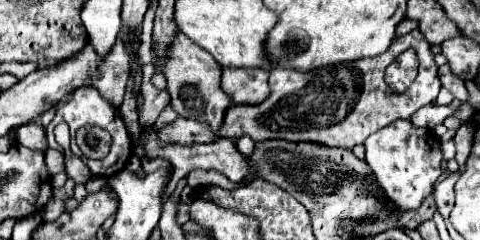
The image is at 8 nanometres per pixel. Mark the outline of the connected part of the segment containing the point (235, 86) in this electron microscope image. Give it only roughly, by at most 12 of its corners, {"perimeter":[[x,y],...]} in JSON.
{"perimeter":[[222,69],[222,89],[238,105],[260,105],[268,71]]}

